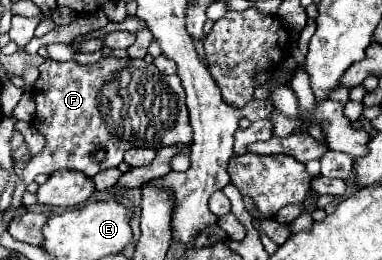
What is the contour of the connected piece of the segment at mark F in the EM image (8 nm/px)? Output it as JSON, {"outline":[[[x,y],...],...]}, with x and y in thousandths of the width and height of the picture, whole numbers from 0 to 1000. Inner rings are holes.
{"outline":[[[280,219],[243,250],[207,250],[196,235],[154,242],[139,227],[118,227],[118,242],[102,250],[102,281],[107,288],[86,335],[86,381],[97,396],[86,481],[97,504],[118,519],[123,550],[118,573],[65,635],[60,650],[65,712],[81,704],[102,665],[134,673],[154,650],[191,650],[243,681],[270,650],[306,642],[322,619],[322,588],[343,565],[421,573],[437,558],[505,542],[474,304],[463,288],[427,288],[401,242],[327,219],[327,335],[322,335],[322,296],[306,273],[306,242]]]}

